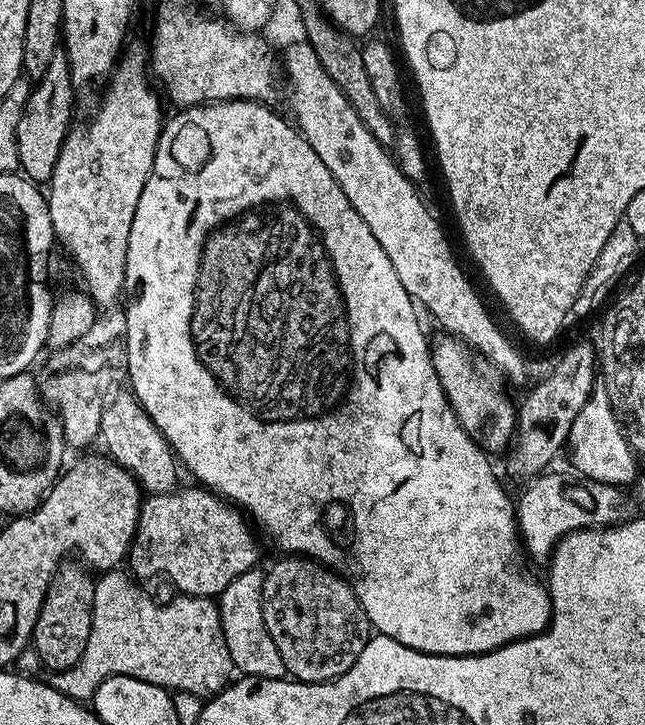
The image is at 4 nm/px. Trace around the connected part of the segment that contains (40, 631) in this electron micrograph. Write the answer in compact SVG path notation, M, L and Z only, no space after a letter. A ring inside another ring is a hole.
M63 561L47 588L42 610L32 631L32 648L49 671L67 670L79 662L92 630L95 579L77 561ZM75 562L75 563L74 563Z

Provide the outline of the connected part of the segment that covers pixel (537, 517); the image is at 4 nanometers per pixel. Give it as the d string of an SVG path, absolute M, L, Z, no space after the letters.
M545 471L535 477L532 484L516 504L516 526L520 533L522 548L536 560L547 561L552 549L565 534L576 528L602 528L615 526L625 519L624 492L612 484L600 480L588 480L585 484L572 484L564 472Z

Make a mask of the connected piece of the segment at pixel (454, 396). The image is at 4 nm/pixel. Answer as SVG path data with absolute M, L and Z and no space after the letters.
M455 338L443 339L444 340L438 341L437 344L435 341L435 343L431 345L431 350L434 370L438 374L438 382L442 386L442 390L446 394L448 405L454 410L454 414L458 418L462 430L466 430L466 434L474 443L479 444L481 448L487 450L489 453L500 451L503 453L505 449L513 443L516 435L517 405L514 403L514 400L512 404L511 398L504 393L504 388L498 381L487 380L487 378L476 369L476 364L472 361L474 356L468 345L463 344L461 340Z

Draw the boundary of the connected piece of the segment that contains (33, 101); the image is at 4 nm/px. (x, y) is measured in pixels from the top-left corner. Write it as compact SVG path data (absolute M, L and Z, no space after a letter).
M63 47L56 48L50 67L47 68L46 74L42 74L40 80L35 81L21 117L18 119L16 140L20 159L19 171L27 179L33 182L51 181L52 171L58 162L58 154L73 123L72 99L76 95L78 92L72 82L68 56L64 53Z

